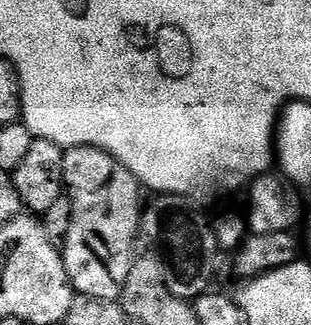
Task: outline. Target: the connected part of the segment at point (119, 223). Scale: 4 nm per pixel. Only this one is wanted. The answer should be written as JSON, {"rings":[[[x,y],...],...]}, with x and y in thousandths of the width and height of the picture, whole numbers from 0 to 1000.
{"rings":[[[238,449],[209,462],[209,578],[206,594],[215,600],[235,662],[228,665],[228,702],[203,748],[203,791],[209,797],[209,834],[222,852],[222,877],[264,917],[328,917],[347,929],[386,920],[395,898],[395,874],[408,862],[408,837],[421,837],[421,812],[434,791],[434,766],[441,732],[447,745],[447,711],[453,702],[453,662],[460,655],[460,618],[453,622],[453,597],[460,600],[460,575],[441,557],[441,538],[412,511],[399,511],[392,498],[376,498],[357,483],[341,462],[322,462],[302,449]]]}

